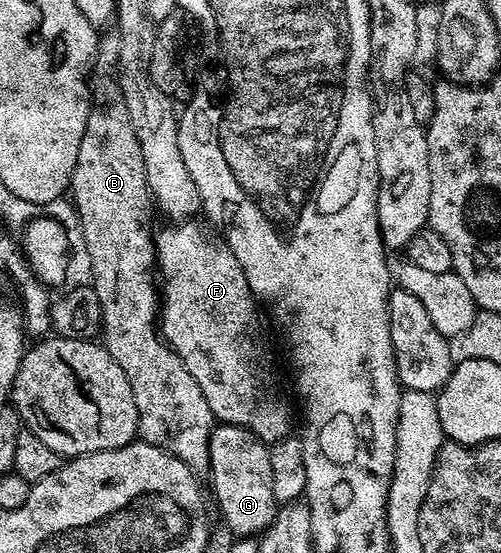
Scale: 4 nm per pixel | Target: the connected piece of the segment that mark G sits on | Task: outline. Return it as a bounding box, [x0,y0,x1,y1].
[208,424,278,537]

